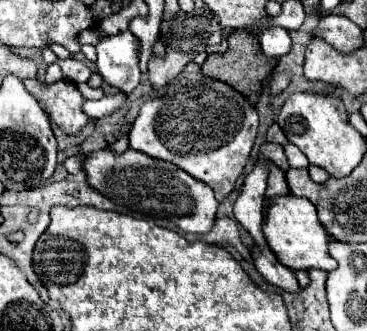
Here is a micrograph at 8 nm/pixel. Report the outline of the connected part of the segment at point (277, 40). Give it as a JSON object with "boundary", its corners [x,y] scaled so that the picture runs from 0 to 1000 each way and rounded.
{"boundary":[[[728,85],[711,109],[711,145],[717,145],[717,163],[722,169],[738,169],[738,175],[766,175],[777,169],[787,151],[793,151],[793,109],[777,85]]]}

